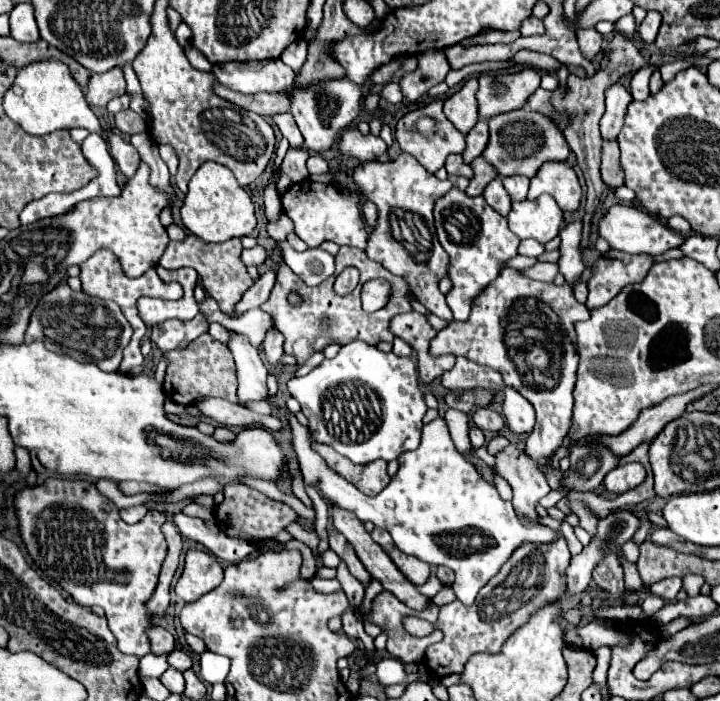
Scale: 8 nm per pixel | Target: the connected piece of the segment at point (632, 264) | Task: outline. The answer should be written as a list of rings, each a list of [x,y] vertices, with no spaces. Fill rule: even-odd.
[[[608,251],[602,255],[594,265],[594,275],[588,281],[588,309],[596,309],[606,305],[614,295],[620,293],[624,285],[642,281],[648,269],[652,267],[652,257],[648,255],[630,255],[630,253],[618,253]],[[606,255],[620,255],[620,259],[610,259]]]

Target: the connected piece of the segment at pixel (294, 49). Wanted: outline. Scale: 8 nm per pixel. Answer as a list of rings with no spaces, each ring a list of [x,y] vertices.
[[[304,39],[294,41],[290,47],[284,50],[280,59],[298,73],[306,61],[306,41]]]

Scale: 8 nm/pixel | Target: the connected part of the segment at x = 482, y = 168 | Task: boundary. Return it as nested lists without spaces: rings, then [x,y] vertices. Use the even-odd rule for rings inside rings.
[[[476,157],[470,165],[472,165],[472,171],[474,171],[474,177],[470,179],[466,193],[470,197],[478,197],[478,195],[482,195],[484,187],[496,177],[496,169],[492,165],[488,165],[482,157]]]

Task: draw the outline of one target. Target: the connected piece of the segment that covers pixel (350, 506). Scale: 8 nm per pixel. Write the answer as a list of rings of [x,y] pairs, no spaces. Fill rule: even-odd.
[[[274,403],[274,409],[278,415],[286,417],[290,431],[292,431],[292,445],[296,449],[298,461],[300,461],[300,471],[304,475],[304,483],[312,485],[320,491],[320,495],[330,503],[336,505],[340,509],[352,511],[360,521],[372,521],[376,527],[382,527],[386,531],[390,531],[394,543],[398,545],[400,551],[414,555],[430,565],[446,565],[456,573],[456,581],[454,581],[454,593],[456,597],[464,603],[464,605],[472,605],[478,591],[490,581],[490,577],[494,577],[500,567],[508,561],[508,557],[512,555],[512,551],[530,541],[530,543],[550,543],[556,539],[556,533],[550,527],[524,527],[510,501],[504,501],[496,487],[492,483],[488,483],[478,471],[476,467],[454,449],[454,443],[448,435],[448,427],[444,423],[444,419],[434,419],[428,425],[424,425],[422,429],[422,441],[420,447],[408,453],[402,453],[398,457],[400,469],[398,473],[392,477],[390,485],[386,485],[378,495],[368,497],[362,491],[358,491],[356,487],[352,487],[350,481],[346,481],[344,477],[340,477],[336,471],[332,471],[328,467],[328,463],[312,449],[312,439],[310,439],[310,431],[308,427],[300,425],[296,415],[292,415],[286,407],[278,407]]]

